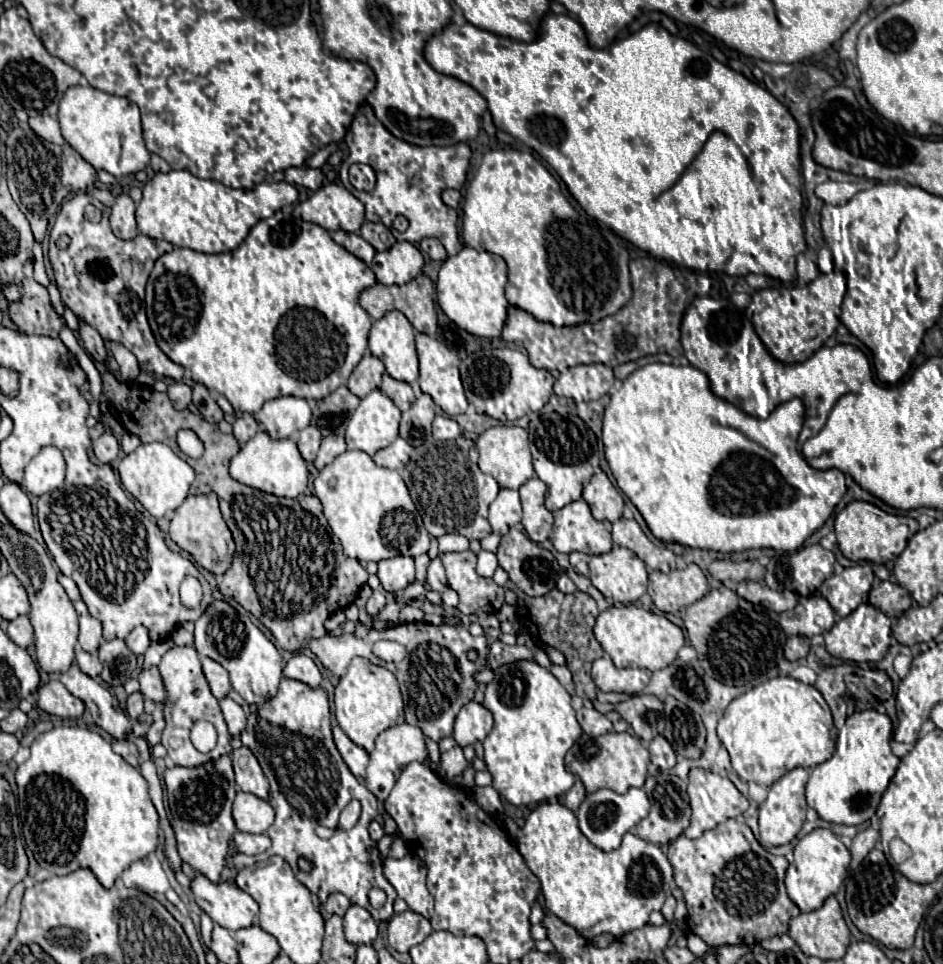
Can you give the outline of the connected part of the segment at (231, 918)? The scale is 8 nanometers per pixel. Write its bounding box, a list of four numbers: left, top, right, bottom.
[191,871,259,931]

